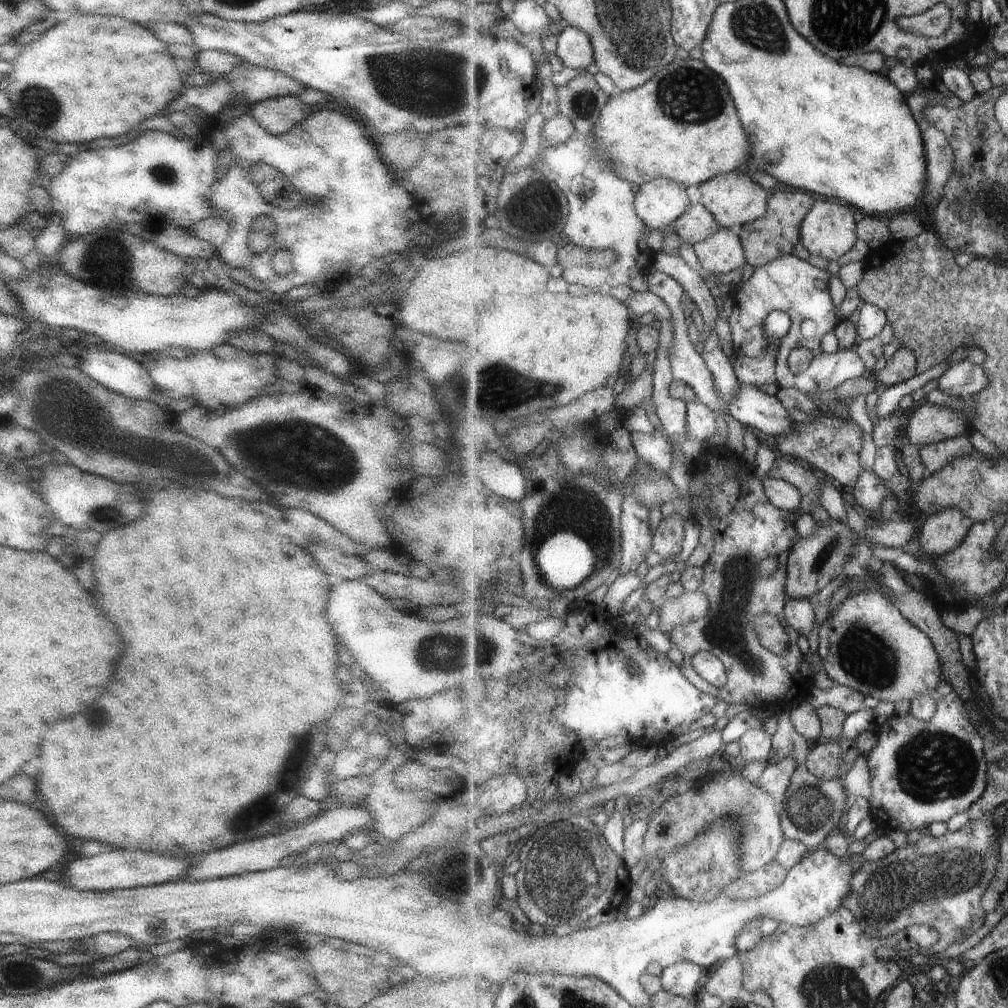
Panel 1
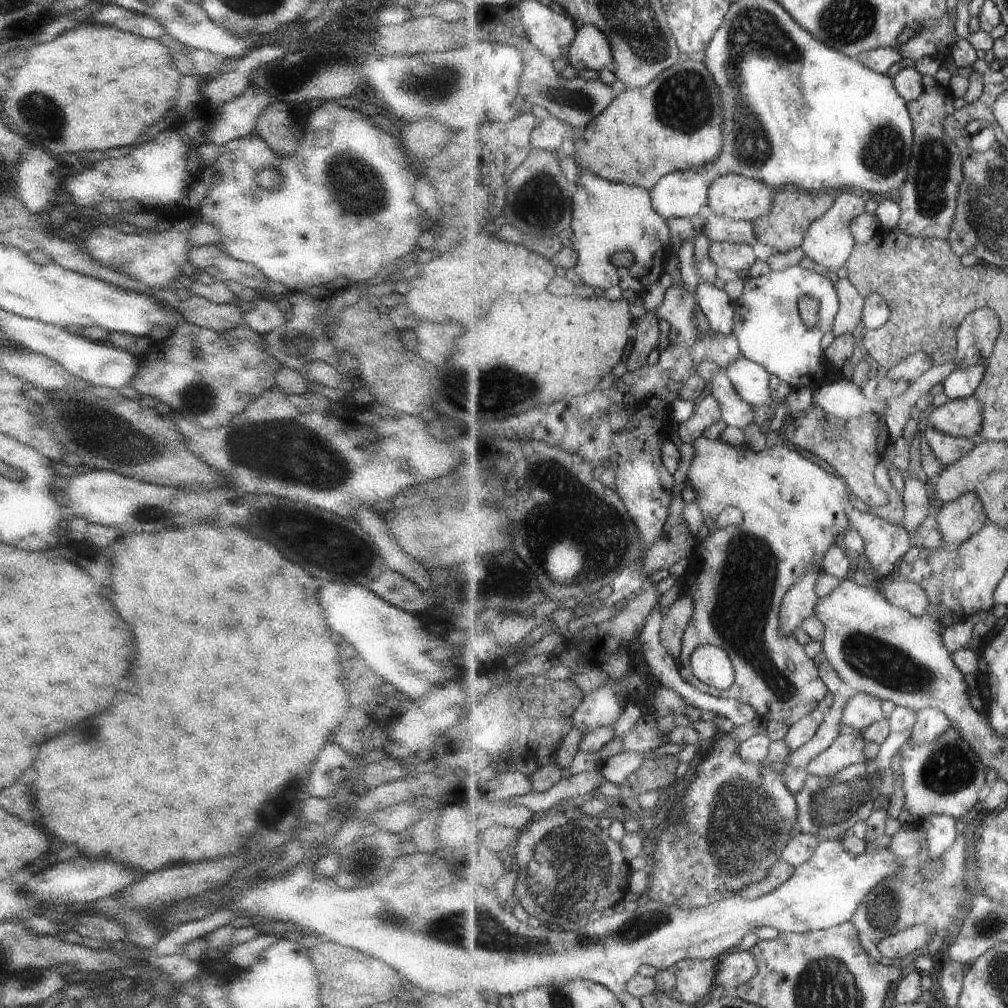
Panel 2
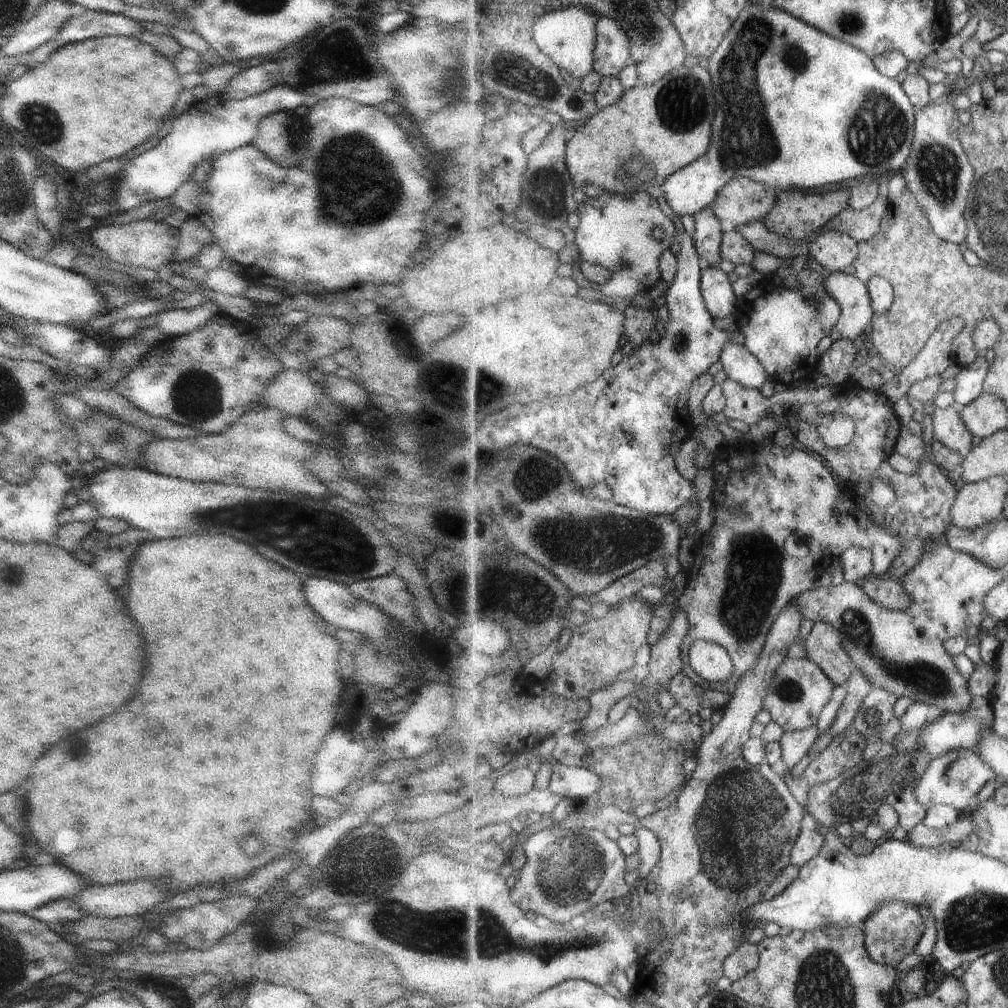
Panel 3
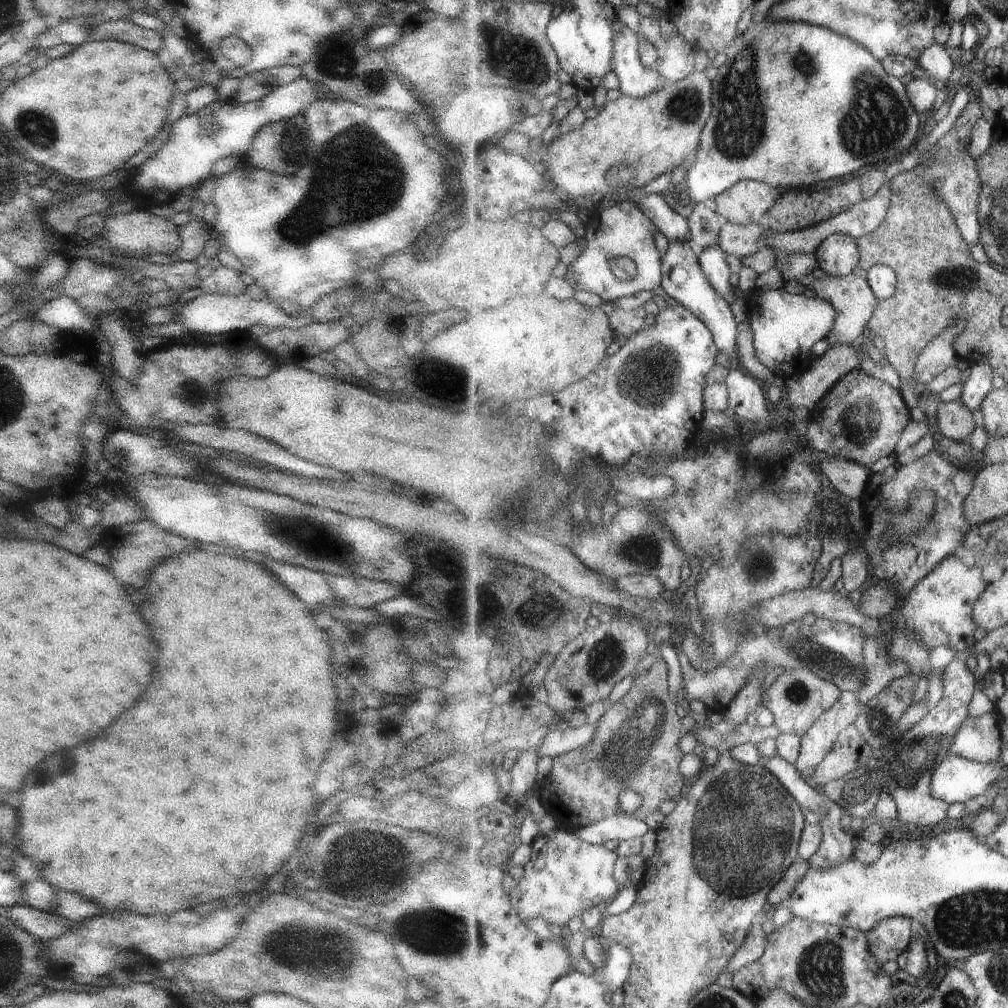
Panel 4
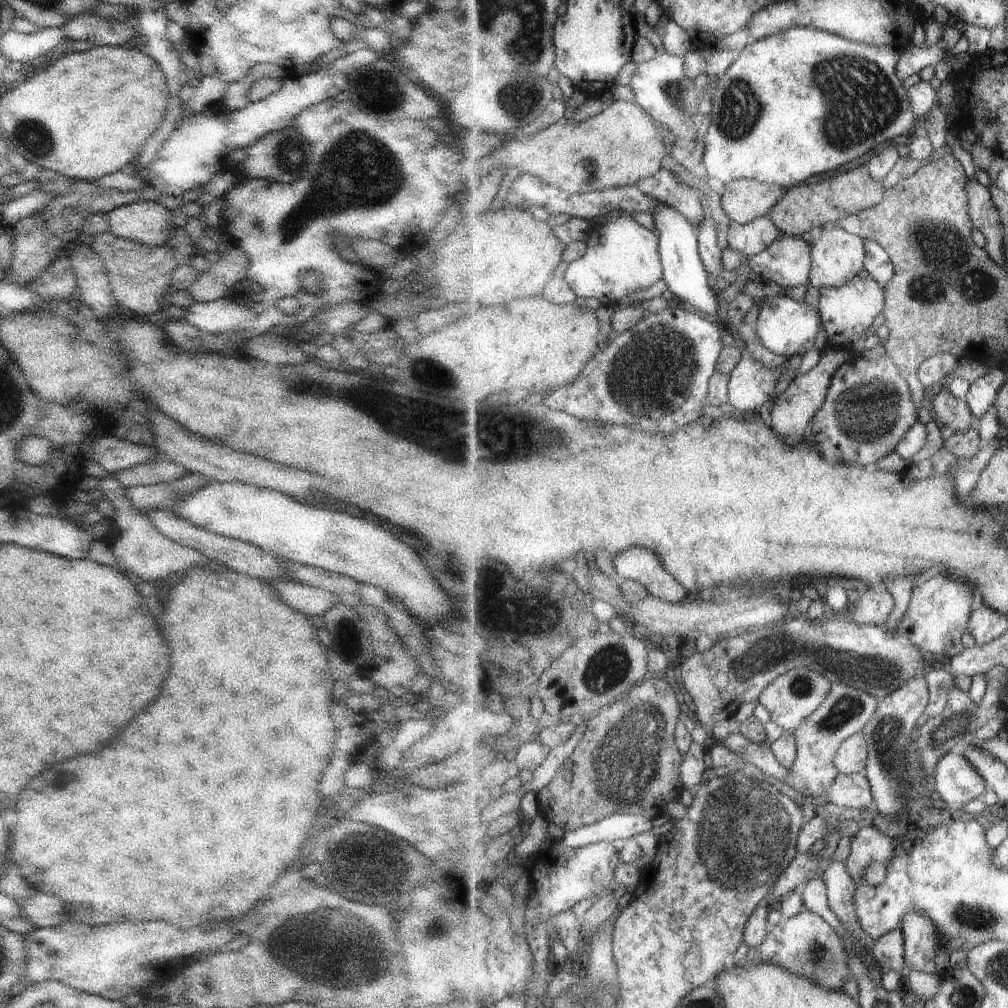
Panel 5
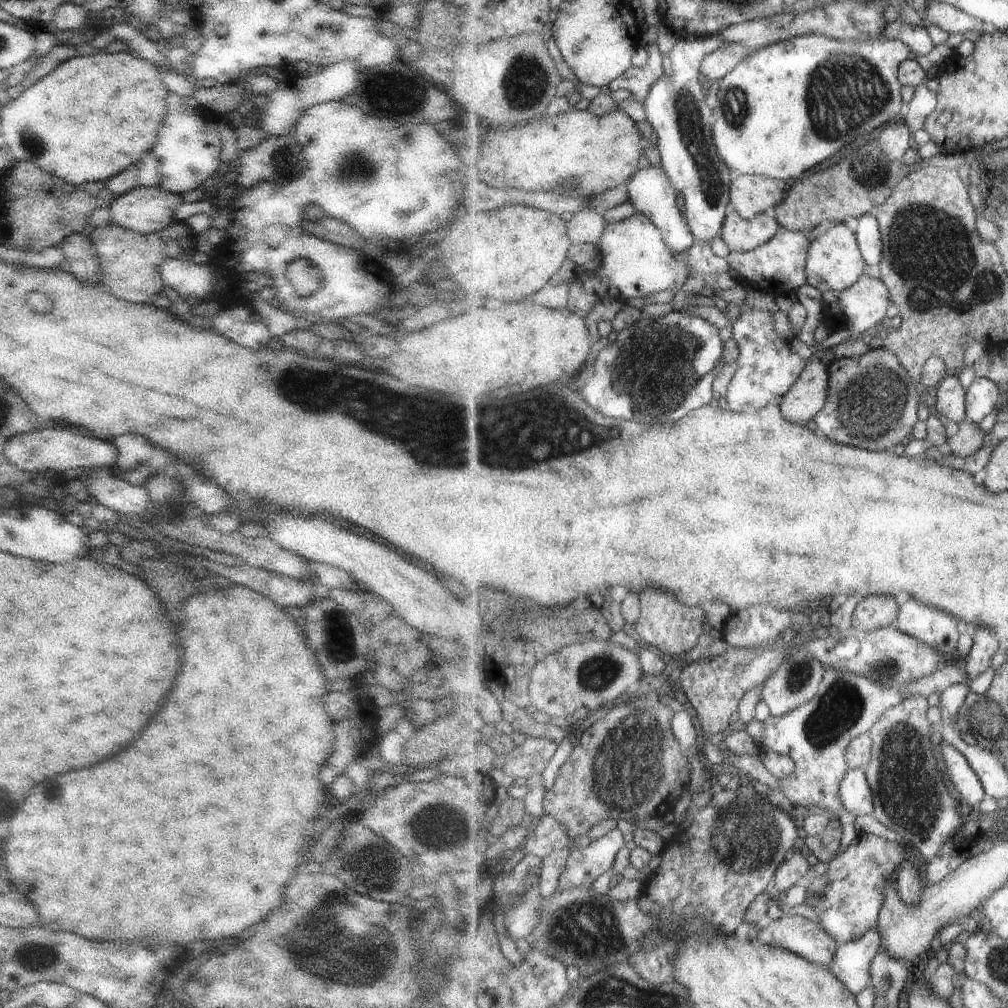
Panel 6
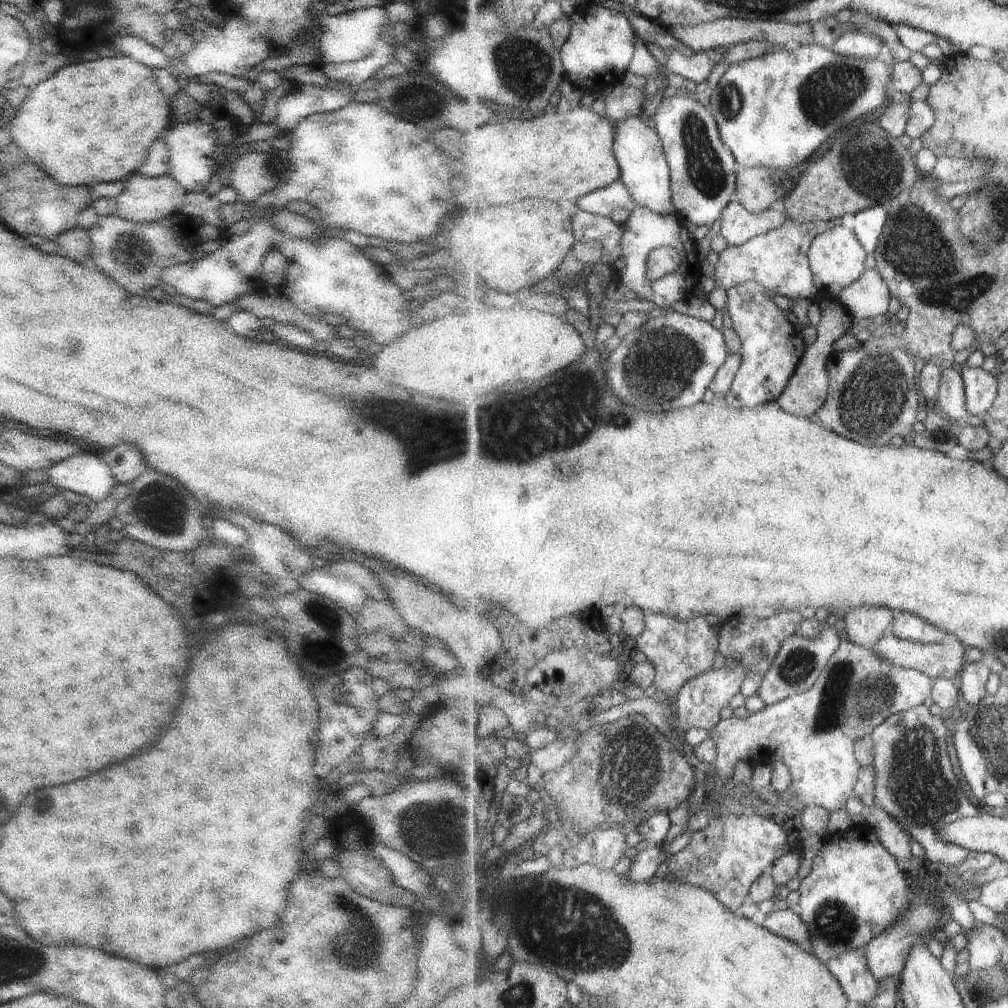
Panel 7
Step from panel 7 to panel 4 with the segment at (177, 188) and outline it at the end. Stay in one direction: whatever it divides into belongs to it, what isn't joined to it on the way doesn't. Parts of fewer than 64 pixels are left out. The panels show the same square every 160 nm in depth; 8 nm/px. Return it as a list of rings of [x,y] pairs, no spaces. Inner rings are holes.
[[[141,209],[107,215],[101,239],[107,240],[111,247],[118,249],[122,254],[131,251],[137,256],[148,256],[149,254],[173,256],[180,245],[178,226],[173,221]]]

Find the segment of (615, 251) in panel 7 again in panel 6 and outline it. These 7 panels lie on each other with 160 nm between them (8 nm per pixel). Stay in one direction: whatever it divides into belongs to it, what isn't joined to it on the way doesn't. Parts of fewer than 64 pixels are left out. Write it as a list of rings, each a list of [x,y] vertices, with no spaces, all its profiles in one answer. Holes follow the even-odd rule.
[[[589,210],[577,212],[566,222],[568,236],[573,244],[597,244],[607,226],[609,223],[603,215],[598,211]]]

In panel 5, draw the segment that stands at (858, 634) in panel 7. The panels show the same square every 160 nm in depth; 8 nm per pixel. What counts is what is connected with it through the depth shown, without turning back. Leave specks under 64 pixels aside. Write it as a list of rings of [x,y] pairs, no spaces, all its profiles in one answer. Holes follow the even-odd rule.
[[[871,587],[850,608],[851,620],[857,624],[885,625],[894,611],[896,602],[887,588]]]

